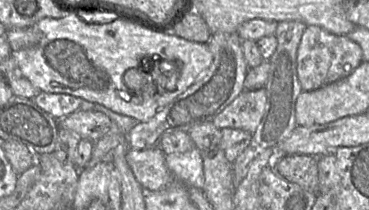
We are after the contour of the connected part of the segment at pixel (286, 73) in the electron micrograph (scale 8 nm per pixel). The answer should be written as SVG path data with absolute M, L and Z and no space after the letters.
M293 20L280 21L277 24L274 33L277 39L277 47L268 60L270 69L267 81L263 87L267 96L265 112L257 129L252 134L250 144L232 163L234 187L245 177L248 167L254 158L264 150L278 146L297 126L295 114L296 101L303 92L297 75L297 50L306 26L300 21Z

